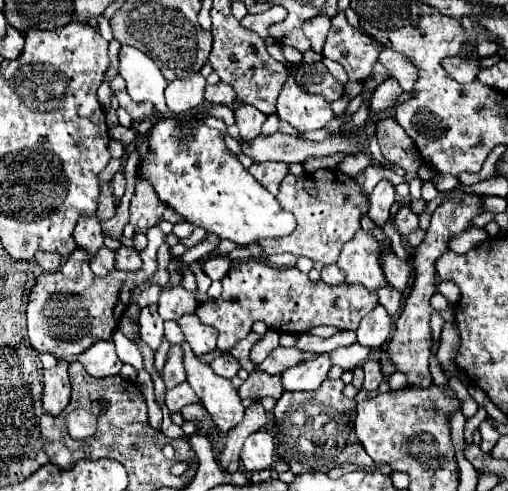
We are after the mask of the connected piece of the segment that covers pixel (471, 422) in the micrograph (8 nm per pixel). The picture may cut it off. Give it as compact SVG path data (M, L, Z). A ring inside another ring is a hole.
M480 407L478 409L478 415L472 415L466 419L466 427L464 427L464 437L472 437L472 433L476 431L478 423L482 423L486 419L486 411Z

